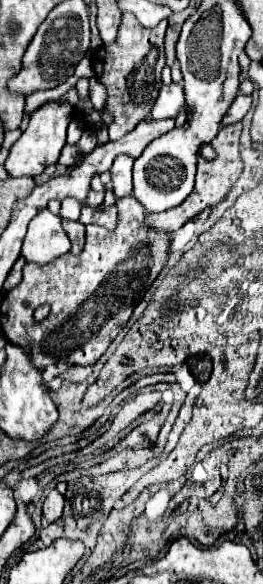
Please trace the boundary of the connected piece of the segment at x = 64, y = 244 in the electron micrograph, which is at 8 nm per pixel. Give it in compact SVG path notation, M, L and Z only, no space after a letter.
M48 209L40 211L28 225L28 233L22 243L24 259L36 265L48 265L68 251L70 239L60 225L60 217Z

